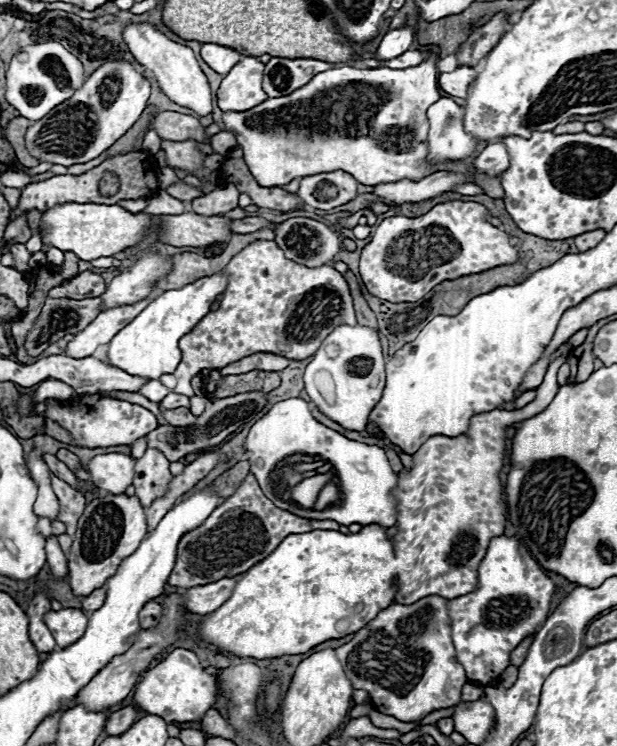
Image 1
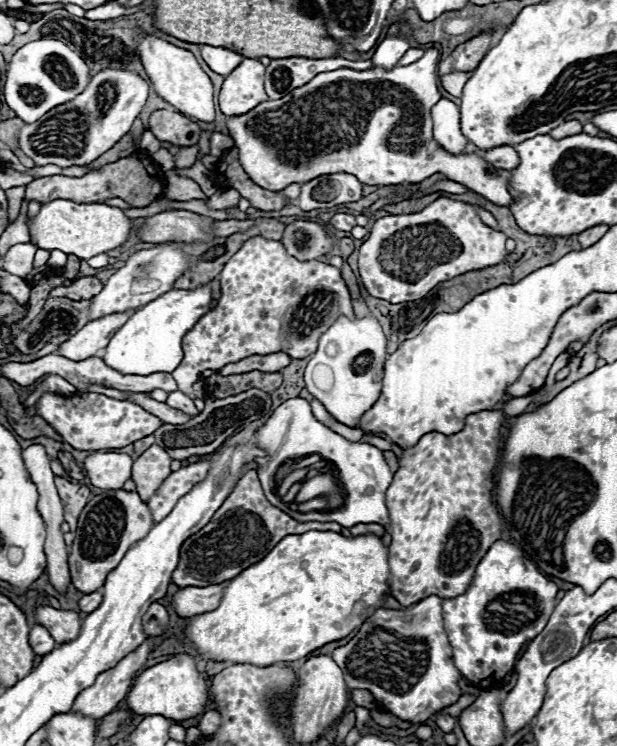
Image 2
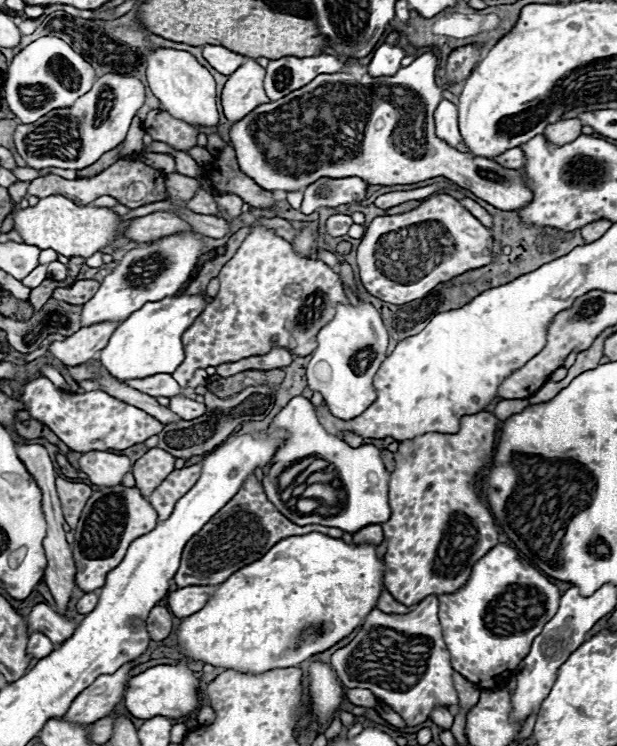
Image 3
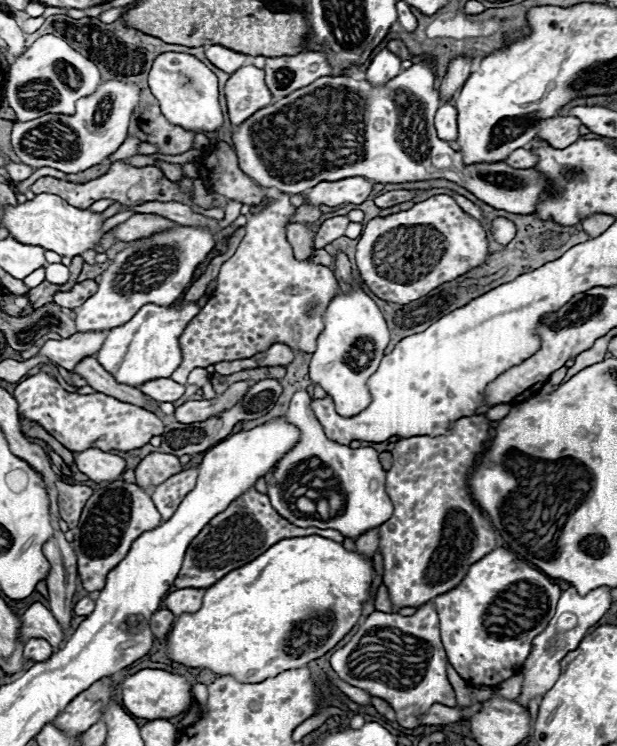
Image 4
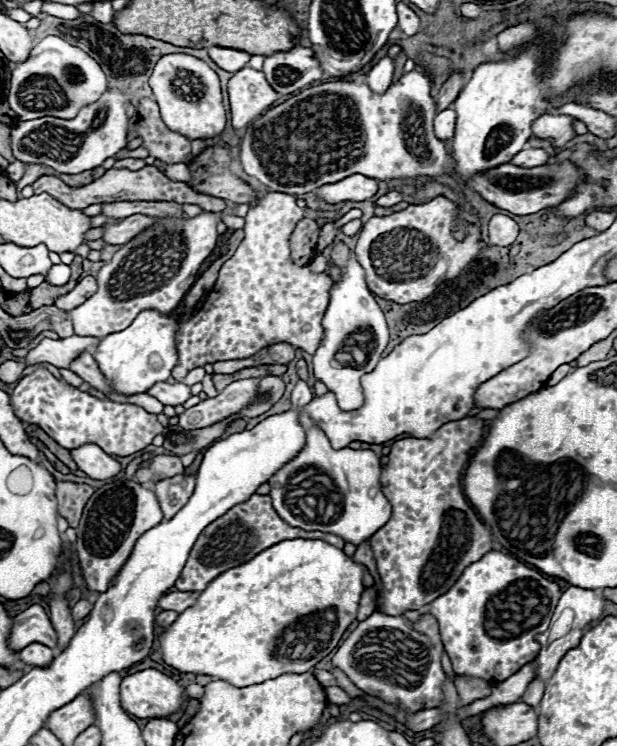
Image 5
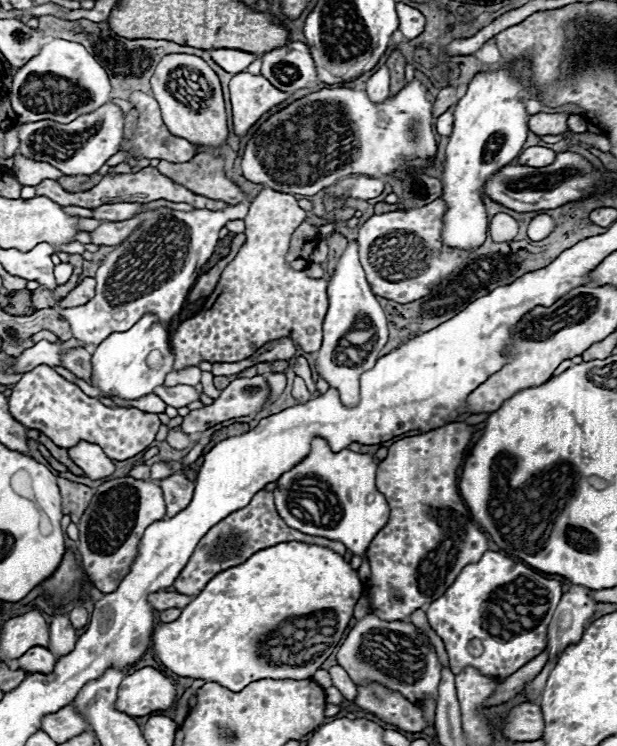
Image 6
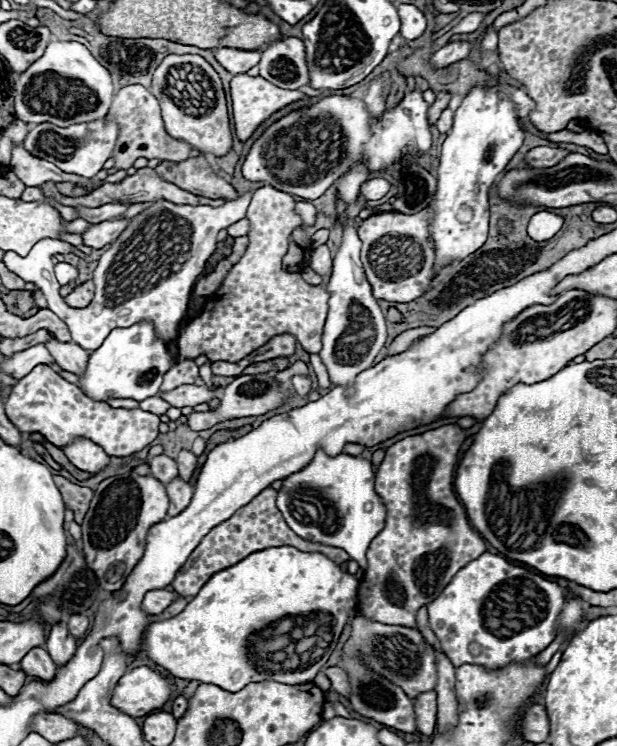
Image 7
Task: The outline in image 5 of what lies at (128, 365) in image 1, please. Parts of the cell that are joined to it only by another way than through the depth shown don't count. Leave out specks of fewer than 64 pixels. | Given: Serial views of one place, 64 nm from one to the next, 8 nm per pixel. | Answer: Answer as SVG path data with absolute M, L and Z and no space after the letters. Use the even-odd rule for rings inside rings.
M142 310L128 328L104 336L94 352L94 358L106 380L110 380L110 384L114 384L114 388L118 388L122 394L140 394L156 382L168 380L172 368L178 364L176 332L190 316L192 314L174 318L158 310Z

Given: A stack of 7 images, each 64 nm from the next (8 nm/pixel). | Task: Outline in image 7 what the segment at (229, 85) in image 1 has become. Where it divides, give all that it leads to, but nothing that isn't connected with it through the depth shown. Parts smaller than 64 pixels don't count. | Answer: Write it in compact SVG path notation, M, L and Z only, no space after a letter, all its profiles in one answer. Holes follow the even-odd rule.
M236 74L230 82L232 92L232 108L234 108L234 126L236 136L246 142L252 132L276 110L282 106L302 100L304 94L298 90L286 92L262 76L248 76L248 74Z

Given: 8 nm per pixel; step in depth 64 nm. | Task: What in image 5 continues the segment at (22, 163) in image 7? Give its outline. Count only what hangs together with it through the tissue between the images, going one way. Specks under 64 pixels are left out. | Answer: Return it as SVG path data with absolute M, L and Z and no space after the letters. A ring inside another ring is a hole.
M28 164L28 166L26 166L26 176L16 184L18 190L22 190L22 188L28 186L28 184L32 184L38 176L44 176L44 174L52 174L52 170L46 168L46 166L40 166L40 164Z

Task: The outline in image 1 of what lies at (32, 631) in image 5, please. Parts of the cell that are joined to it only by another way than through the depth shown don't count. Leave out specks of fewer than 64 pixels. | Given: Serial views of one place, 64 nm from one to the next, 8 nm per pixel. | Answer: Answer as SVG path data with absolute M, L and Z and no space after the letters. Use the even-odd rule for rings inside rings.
M62 608L60 612L50 610L44 616L44 620L46 620L50 632L54 634L56 644L60 648L68 648L70 644L74 644L74 640L78 640L78 636L82 636L90 616L76 608Z

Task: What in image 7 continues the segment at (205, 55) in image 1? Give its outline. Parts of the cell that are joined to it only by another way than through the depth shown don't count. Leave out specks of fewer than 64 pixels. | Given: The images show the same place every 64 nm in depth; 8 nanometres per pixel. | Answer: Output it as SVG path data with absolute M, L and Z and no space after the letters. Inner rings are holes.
M220 48L214 52L214 58L230 72L248 72L252 66L258 64L260 52L250 52L250 50L236 50L236 48Z

